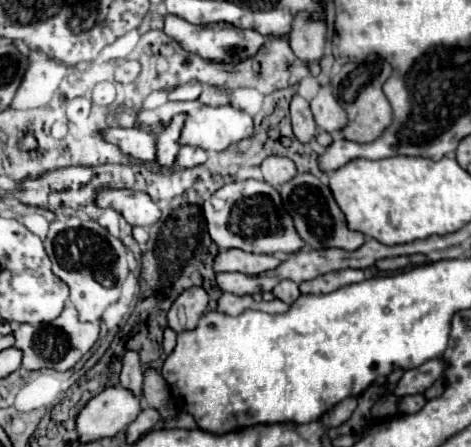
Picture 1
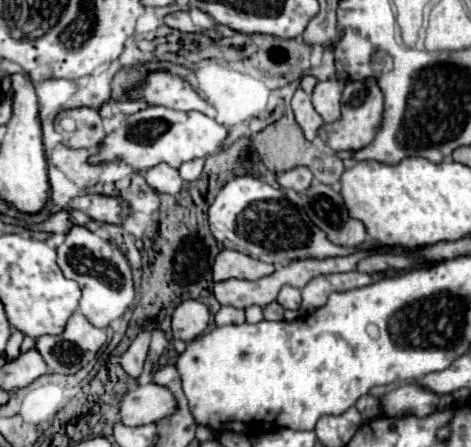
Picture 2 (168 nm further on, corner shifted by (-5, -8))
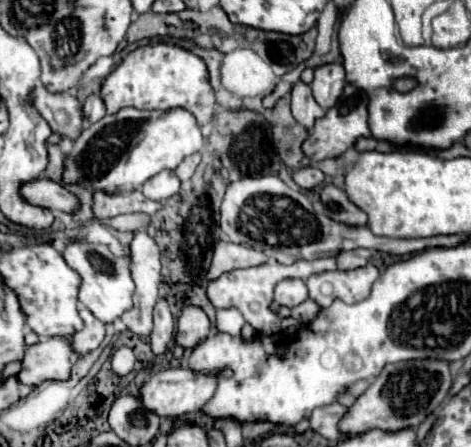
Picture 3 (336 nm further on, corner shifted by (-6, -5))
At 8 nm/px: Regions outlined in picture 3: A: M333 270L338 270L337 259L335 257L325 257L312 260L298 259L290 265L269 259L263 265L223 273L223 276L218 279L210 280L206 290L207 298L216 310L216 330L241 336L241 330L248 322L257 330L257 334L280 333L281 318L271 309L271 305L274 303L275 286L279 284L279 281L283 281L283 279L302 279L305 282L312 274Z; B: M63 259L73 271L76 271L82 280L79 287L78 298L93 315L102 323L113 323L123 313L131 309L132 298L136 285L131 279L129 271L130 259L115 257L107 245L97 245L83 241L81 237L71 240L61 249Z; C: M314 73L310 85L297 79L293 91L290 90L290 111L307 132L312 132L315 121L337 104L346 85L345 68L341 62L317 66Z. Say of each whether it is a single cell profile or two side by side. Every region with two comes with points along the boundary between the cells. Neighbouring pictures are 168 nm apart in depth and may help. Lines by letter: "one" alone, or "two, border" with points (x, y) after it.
A: two, border (216, 310), (234, 306), (246, 321)
B: one
C: two, border (310, 85), (311, 95), (325, 110)

